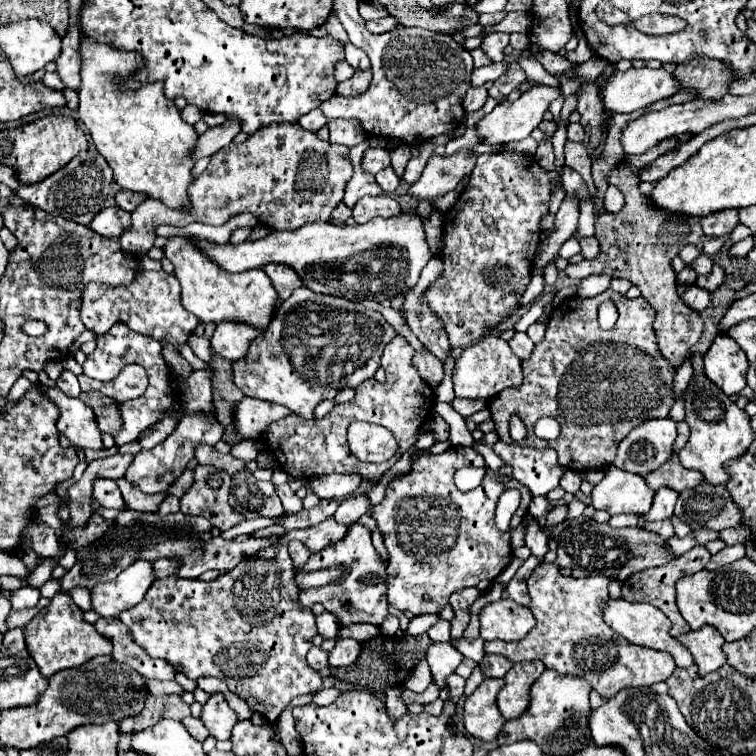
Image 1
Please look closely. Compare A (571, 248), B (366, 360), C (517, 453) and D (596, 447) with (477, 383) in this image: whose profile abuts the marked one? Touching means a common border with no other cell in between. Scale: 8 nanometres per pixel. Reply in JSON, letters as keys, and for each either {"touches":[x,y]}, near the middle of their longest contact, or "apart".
{"A":"apart","B":"apart","C":"apart","D":{"touches":[511,386]}}

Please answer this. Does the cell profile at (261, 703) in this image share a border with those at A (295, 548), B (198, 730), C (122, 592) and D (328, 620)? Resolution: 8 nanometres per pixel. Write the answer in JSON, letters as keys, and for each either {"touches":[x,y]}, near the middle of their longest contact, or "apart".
{"A":{"touches":[290,557]},"B":"apart","C":{"touches":[140,600]},"D":{"touches":[316,625]}}

